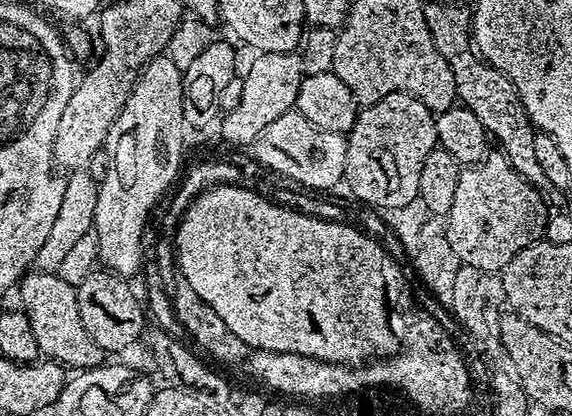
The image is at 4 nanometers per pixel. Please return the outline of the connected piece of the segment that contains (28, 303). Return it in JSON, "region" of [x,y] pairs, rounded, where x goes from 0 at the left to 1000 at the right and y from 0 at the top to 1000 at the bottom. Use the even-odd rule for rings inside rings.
{"region":[[[51,651],[31,678],[35,704],[33,740],[52,767],[52,796],[59,796],[59,825],[66,825],[72,851],[82,865],[98,868],[119,892],[168,887],[184,875],[182,841],[150,805],[150,786],[143,786],[143,767],[136,767],[136,728],[133,697],[117,685],[98,656]]]}

